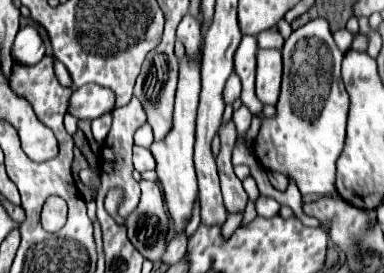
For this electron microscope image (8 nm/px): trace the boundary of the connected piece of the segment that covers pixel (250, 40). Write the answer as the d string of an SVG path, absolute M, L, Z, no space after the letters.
M243 36L235 52L235 74L241 78L241 102L253 112L261 112L263 104L255 96L255 54L257 42L255 36Z

